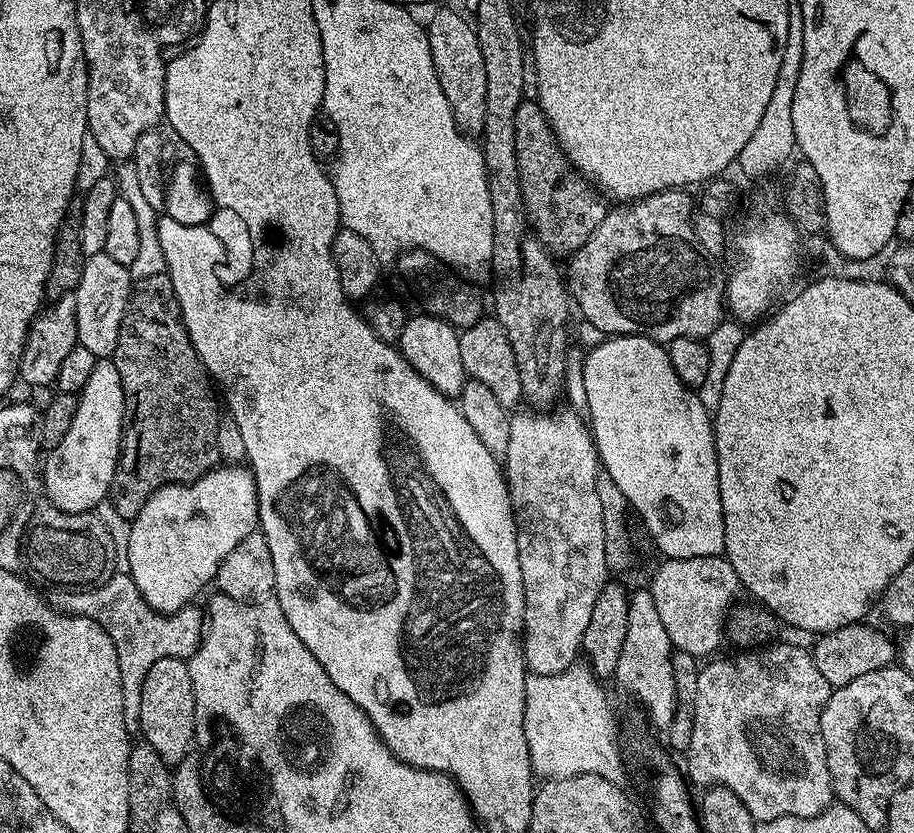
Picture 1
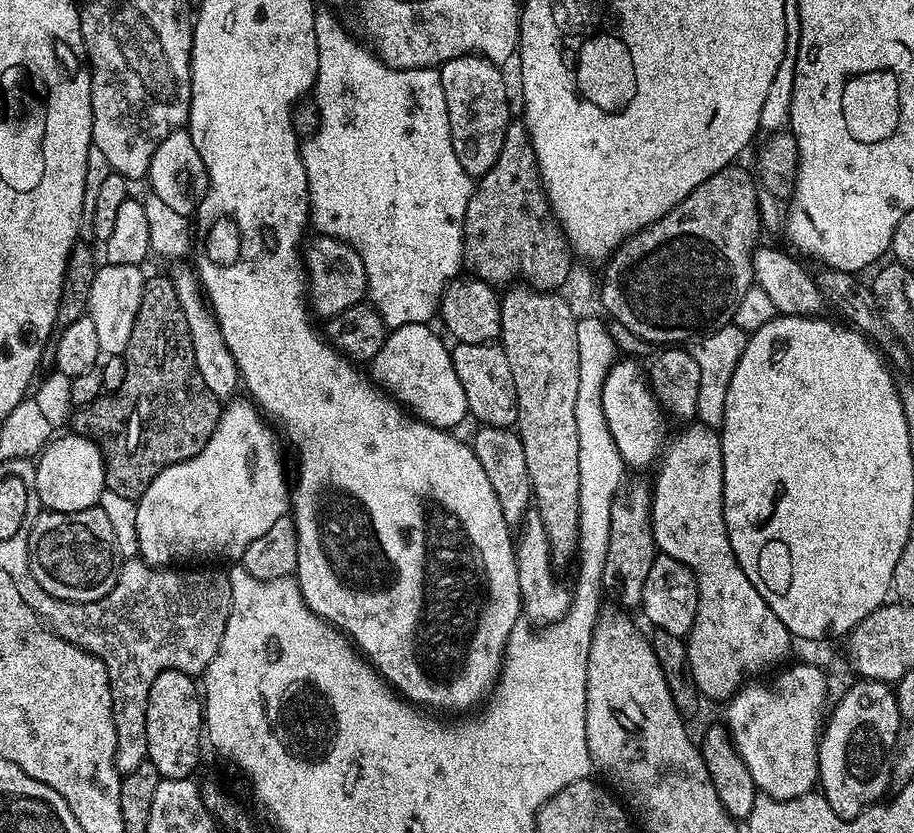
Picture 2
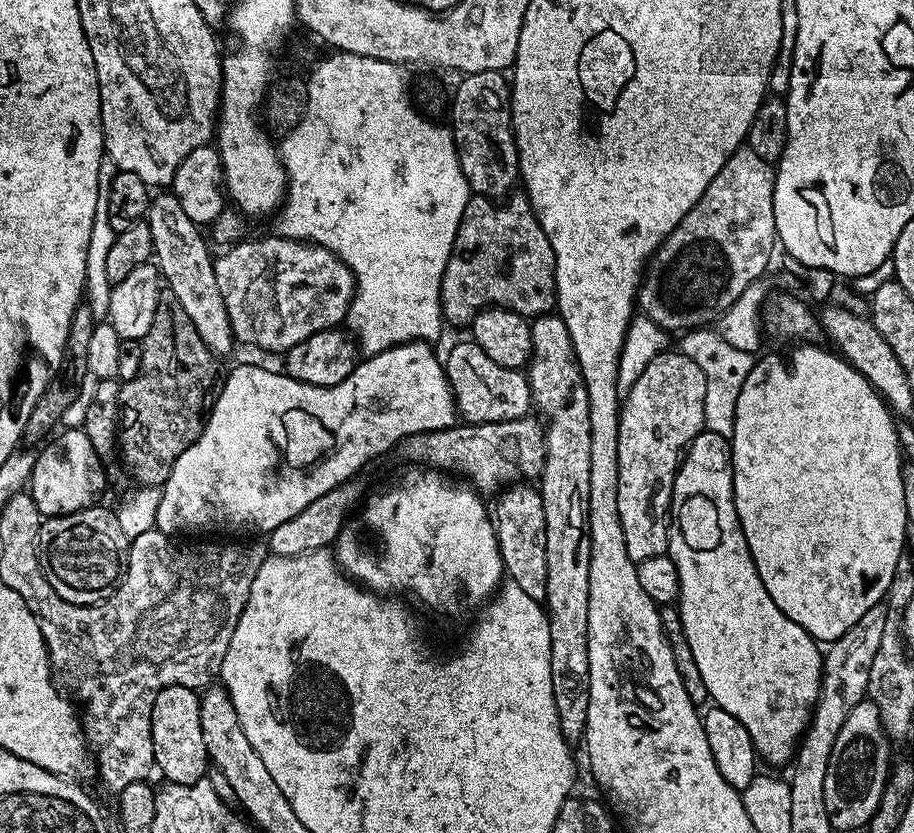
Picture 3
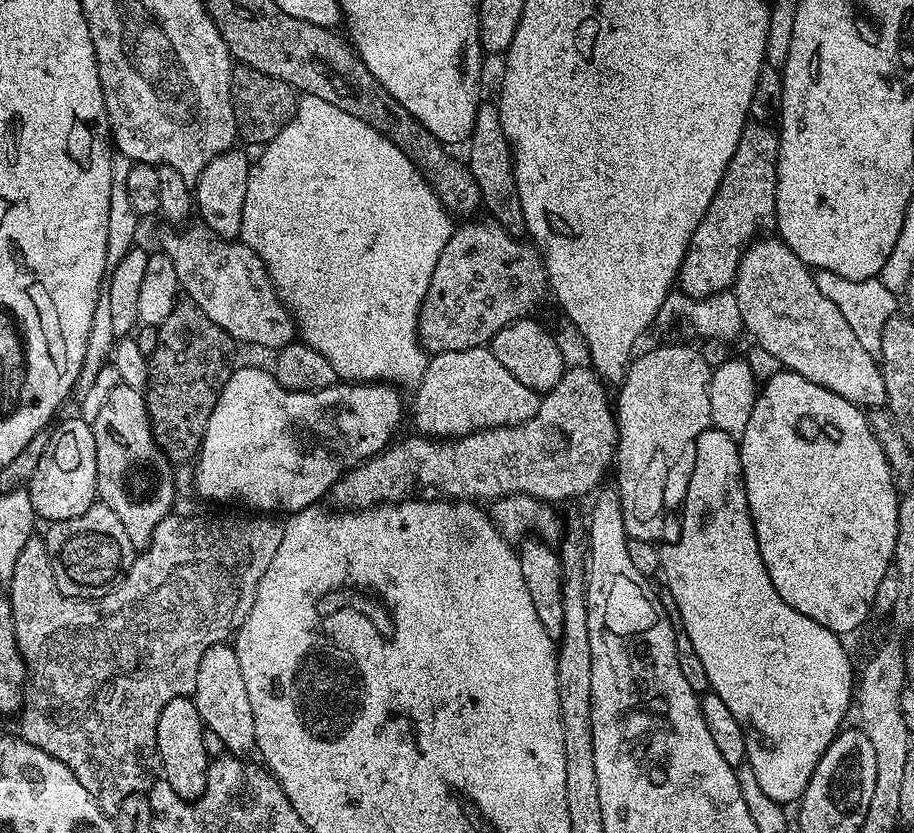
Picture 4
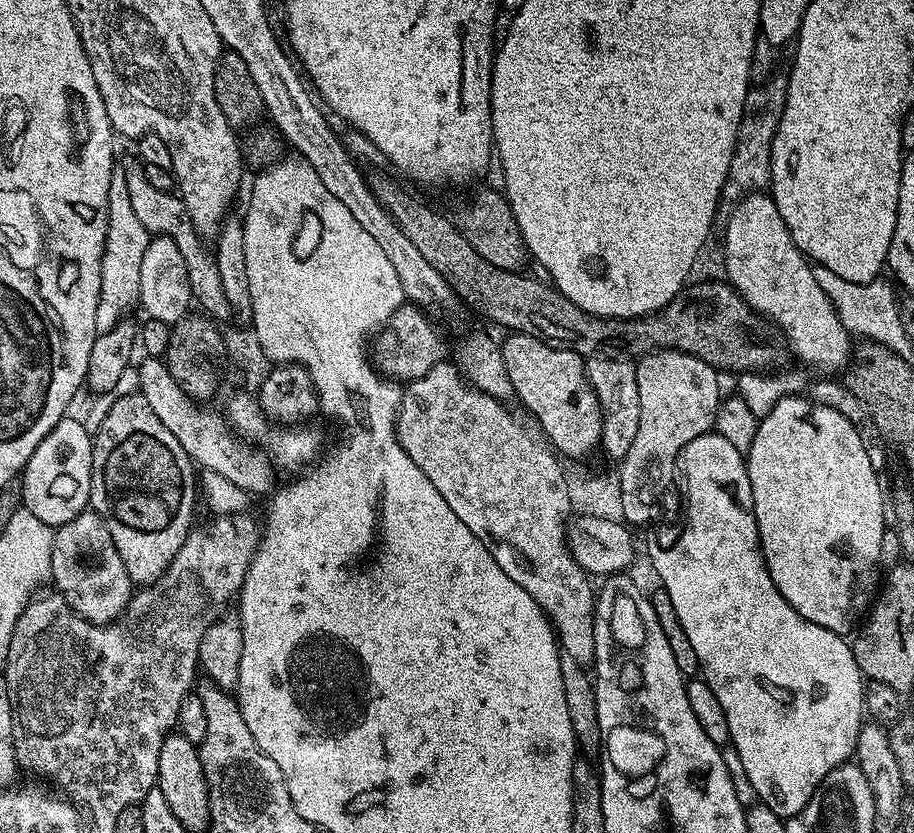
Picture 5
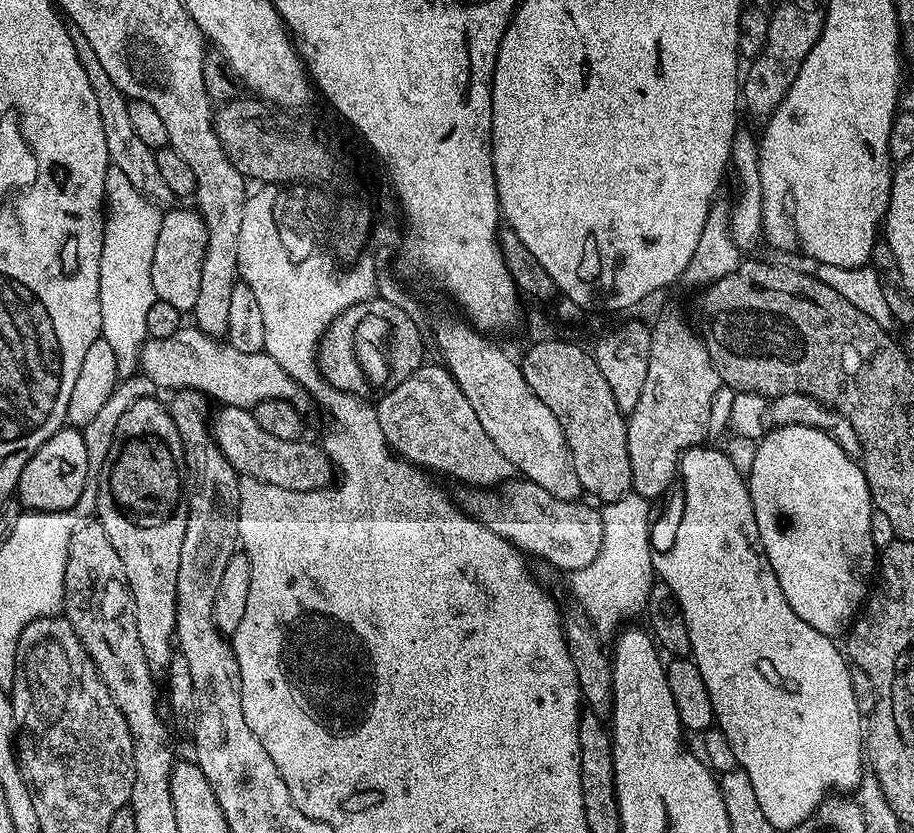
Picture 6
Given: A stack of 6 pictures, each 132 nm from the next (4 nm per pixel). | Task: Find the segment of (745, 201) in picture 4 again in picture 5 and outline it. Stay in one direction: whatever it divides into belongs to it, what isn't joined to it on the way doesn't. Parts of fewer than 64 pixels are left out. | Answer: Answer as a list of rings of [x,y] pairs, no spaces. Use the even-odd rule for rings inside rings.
[[[771,76],[764,84],[749,87],[740,119],[740,133],[734,142],[734,154],[728,171],[728,181],[724,183],[723,199],[737,202],[749,193],[767,189],[772,182],[772,147],[778,122],[782,122],[782,110],[786,110],[788,76]]]

